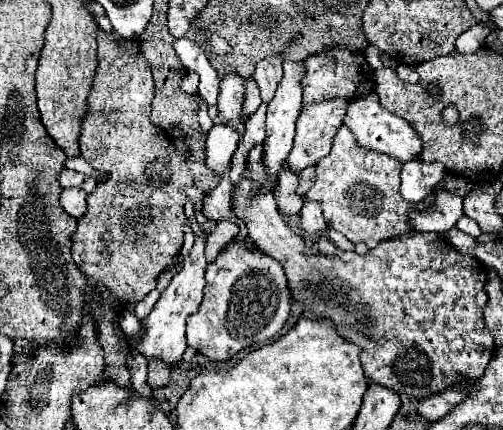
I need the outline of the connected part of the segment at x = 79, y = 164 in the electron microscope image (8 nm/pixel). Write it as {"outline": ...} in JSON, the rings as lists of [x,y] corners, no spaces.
{"outline":[[[76,157],[76,159],[66,159],[66,167],[68,169],[76,169],[76,171],[82,171],[86,175],[96,175],[96,171],[82,159],[82,157]]]}

